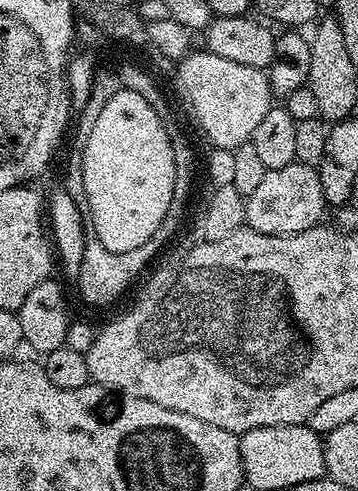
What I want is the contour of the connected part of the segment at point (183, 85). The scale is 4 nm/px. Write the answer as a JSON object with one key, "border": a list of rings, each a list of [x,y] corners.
{"border":[[[192,50],[178,61],[179,88],[191,103],[191,112],[211,148],[237,149],[248,143],[261,123],[261,118],[273,106],[271,84],[264,69],[241,66],[206,50]]]}

